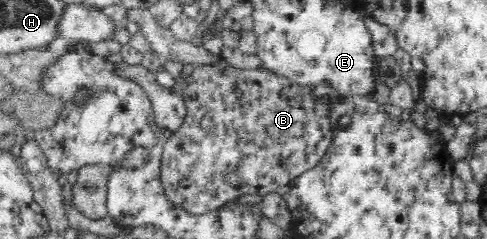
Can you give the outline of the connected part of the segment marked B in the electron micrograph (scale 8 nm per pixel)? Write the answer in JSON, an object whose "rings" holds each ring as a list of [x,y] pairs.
{"rings":[[[212,60],[202,66],[196,66],[192,73],[188,86],[183,93],[186,103],[186,124],[166,141],[161,154],[161,165],[159,166],[160,184],[165,197],[178,209],[184,210],[190,215],[207,215],[221,212],[222,206],[243,194],[256,194],[265,197],[274,193],[276,188],[286,186],[294,177],[302,174],[305,170],[312,168],[325,154],[331,143],[331,125],[329,124],[328,105],[326,97],[314,97],[312,88],[300,86],[285,77],[277,76],[270,70],[260,68],[238,69],[230,65],[226,60]]]}

